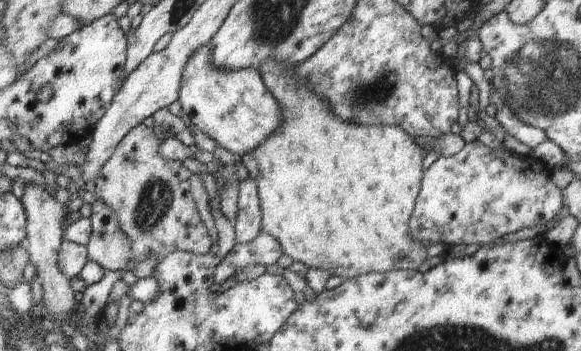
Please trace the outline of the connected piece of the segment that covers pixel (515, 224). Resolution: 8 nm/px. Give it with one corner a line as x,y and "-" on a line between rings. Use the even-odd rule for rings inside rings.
479,140
468,142
458,153
441,156
423,172
421,187
408,223
408,233
426,248
437,243
448,245
448,248
470,243
485,246
519,229
529,229
540,223
555,223
555,216
563,209
564,199
562,190
557,188
551,178
552,172
532,155
518,156
504,145
492,149

